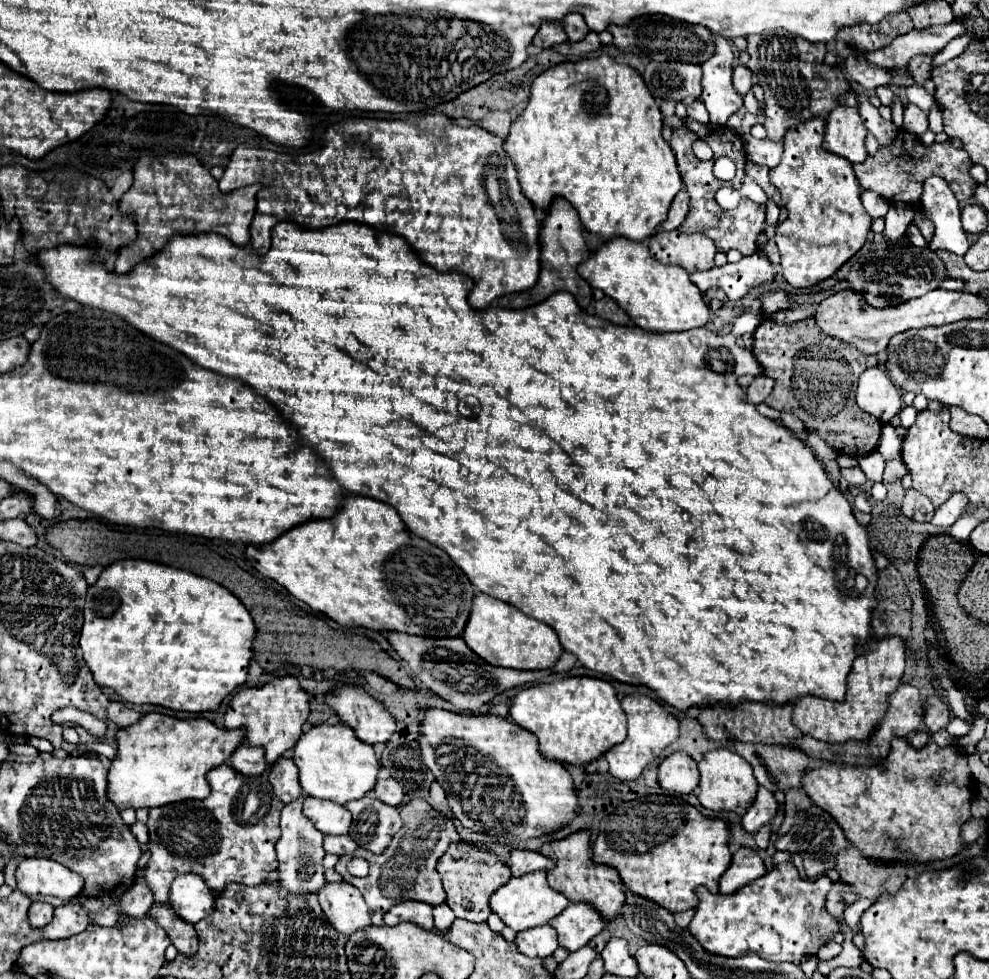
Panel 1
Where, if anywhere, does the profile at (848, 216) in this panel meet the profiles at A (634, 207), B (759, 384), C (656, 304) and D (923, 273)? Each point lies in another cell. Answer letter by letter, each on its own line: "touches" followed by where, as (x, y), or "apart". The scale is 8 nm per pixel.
A: apart
B: apart
C: apart
D: touches (860, 249)

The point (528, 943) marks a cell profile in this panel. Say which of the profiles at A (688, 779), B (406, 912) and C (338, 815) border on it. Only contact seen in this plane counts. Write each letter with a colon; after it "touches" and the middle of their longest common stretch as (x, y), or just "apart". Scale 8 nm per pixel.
A: apart
B: apart
C: apart

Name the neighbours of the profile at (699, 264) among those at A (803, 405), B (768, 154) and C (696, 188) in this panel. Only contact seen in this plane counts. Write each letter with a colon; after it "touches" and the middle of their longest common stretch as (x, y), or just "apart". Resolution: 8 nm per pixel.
A: apart
B: apart
C: touches (704, 235)

